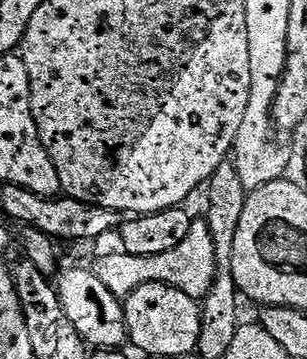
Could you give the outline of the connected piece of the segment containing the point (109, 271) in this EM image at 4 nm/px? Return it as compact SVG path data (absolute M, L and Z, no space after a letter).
M195 220L192 221L185 240L163 254L149 257L137 257L124 252L107 254L92 265L91 271L98 281L120 300L127 299L133 290L149 284L163 284L177 288L188 296L201 300L205 298L214 281L215 248L206 221Z

